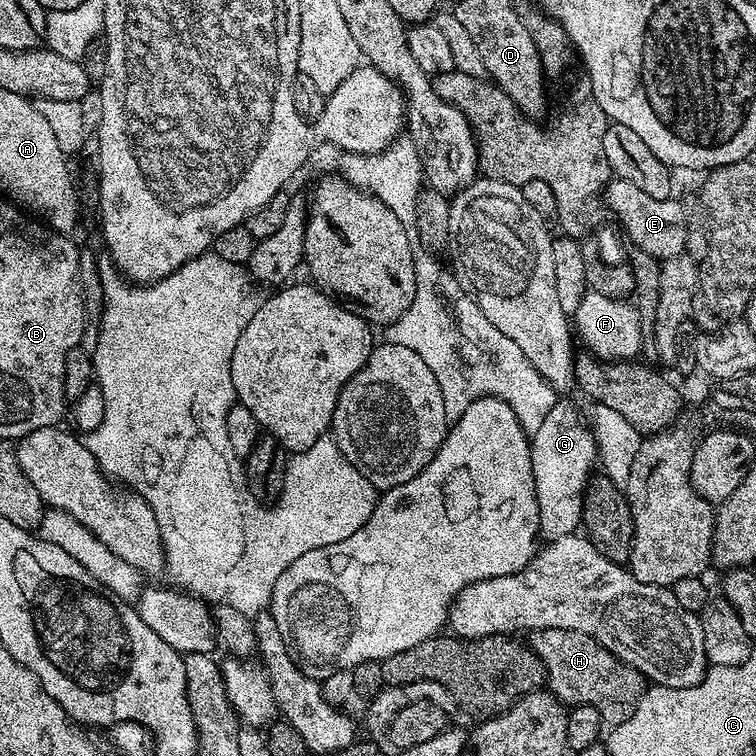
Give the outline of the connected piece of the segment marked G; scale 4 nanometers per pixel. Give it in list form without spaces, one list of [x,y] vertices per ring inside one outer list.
[[[568,398],[557,399],[556,405],[546,414],[542,426],[531,433],[532,445],[532,469],[534,470],[534,486],[538,498],[538,510],[540,511],[540,536],[545,541],[557,540],[573,535],[581,527],[580,515],[584,509],[584,492],[588,489],[588,482],[593,475],[592,463],[598,460],[598,449],[593,429],[580,417],[580,412],[568,401]]]

